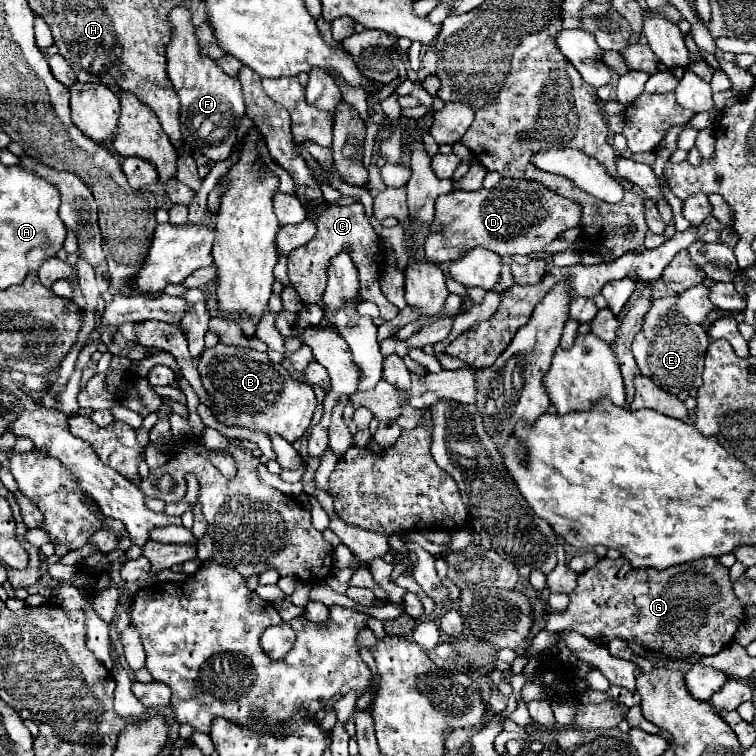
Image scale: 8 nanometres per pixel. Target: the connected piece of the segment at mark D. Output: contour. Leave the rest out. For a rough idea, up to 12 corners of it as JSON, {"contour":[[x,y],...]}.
{"contour":[[541,182],[437,198],[425,260],[537,254],[577,228]]}

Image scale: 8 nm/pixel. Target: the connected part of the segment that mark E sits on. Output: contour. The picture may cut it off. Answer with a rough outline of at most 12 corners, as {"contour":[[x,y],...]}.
{"contour":[[651,302],[633,340],[643,376],[669,394],[701,386],[707,332]]}

